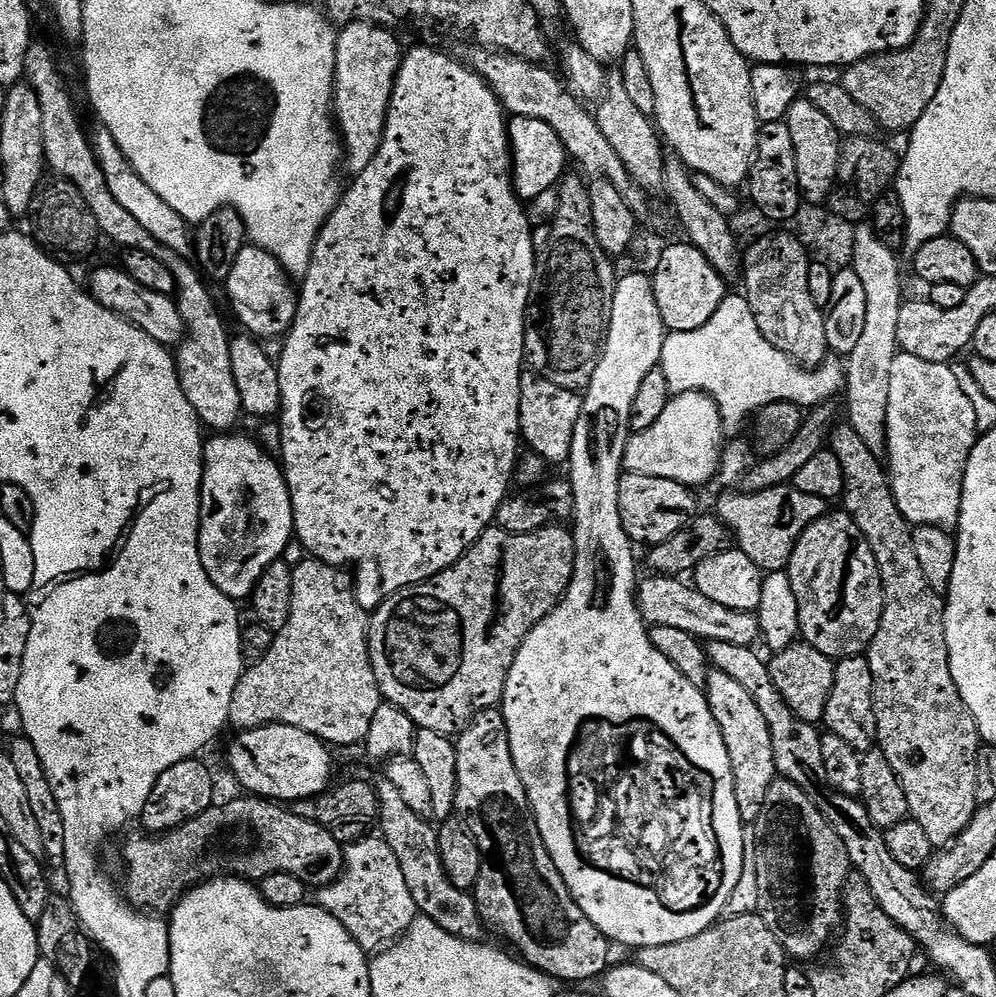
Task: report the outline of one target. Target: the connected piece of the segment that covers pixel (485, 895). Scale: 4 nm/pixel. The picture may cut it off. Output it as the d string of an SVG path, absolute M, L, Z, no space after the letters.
M499 707L483 708L468 723L468 727L459 733L455 745L458 758L455 815L468 827L482 854L482 870L478 874L474 895L485 925L491 931L493 928L494 931L501 932L517 948L515 951L524 963L537 972L552 977L553 981L603 977L610 967L610 942L598 930L598 926L594 926L594 922L590 922L590 918L582 914L582 910L556 875L552 861L548 859L536 820L532 817L528 795L522 786L522 778L518 774L518 766L514 766L514 754L510 750L503 711Z

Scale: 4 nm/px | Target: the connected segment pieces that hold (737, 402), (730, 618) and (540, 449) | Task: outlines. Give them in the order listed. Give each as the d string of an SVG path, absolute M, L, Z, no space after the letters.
M729 294L724 297L718 314L698 330L673 332L665 335L664 349L658 367L666 374L666 382L674 394L681 392L704 392L720 408L720 417L729 429L743 422L744 416L751 417L770 403L788 402L811 410L818 404L831 401L842 390L842 364L839 359L829 358L819 368L806 369L791 360L782 350L770 346L758 330L758 322L748 305L748 297L743 294Z
M649 575L649 580L641 579L636 589L636 604L644 623L651 626L670 626L674 630L686 630L701 642L728 642L736 646L752 646L761 639L759 618L756 612L730 610L706 598L691 583L683 584L683 579L674 576Z
M531 370L520 377L520 434L525 445L528 444L535 455L541 456L549 465L567 465L572 449L574 426L578 426L582 400L577 393L562 390L546 378Z

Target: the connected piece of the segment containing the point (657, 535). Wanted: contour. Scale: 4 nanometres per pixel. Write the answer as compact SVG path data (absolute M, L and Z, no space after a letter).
M629 472L621 475L618 490L618 510L622 514L622 526L633 545L651 546L674 538L697 515L696 496L687 484L679 484L670 478L650 478L646 474Z

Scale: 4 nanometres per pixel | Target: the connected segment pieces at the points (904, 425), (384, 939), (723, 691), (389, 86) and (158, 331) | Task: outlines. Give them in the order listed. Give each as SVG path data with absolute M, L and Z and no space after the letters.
M905 352L896 355L890 366L890 398L886 406L886 471L888 483L892 485L892 493L898 502L898 510L913 526L925 524L952 530L960 522L962 482L966 474L966 462L978 439L978 421L974 406L964 393L965 385L962 380L960 384L954 369L947 364L914 358L914 354Z
M375 839L356 840L352 845L347 845L344 848L344 871L334 883L323 885L317 891L320 893L314 896L315 903L334 914L334 918L338 918L342 926L346 926L354 942L358 942L358 946L368 954L401 939L418 915L414 898L410 898L410 886L406 886L406 878L402 874L402 866L398 866L398 858L394 858L394 850L390 850L384 839Z
M711 669L704 693L714 714L714 722L718 722L720 733L726 742L726 750L730 754L730 766L736 783L738 814L745 825L755 825L756 819L766 806L766 794L770 794L770 786L778 779L770 729L754 698L728 674Z
M353 22L343 25L336 37L336 91L334 119L342 133L342 152L352 174L366 170L384 141L388 107L400 69L402 47L393 33L379 24Z
M120 268L94 269L90 295L99 304L106 306L106 310L118 314L126 322L138 326L138 330L150 334L154 342L165 346L176 346L186 335L186 325L180 313L179 303L173 297L171 300L166 293L159 292L156 288L147 288L142 281L135 280L130 273L123 272Z

